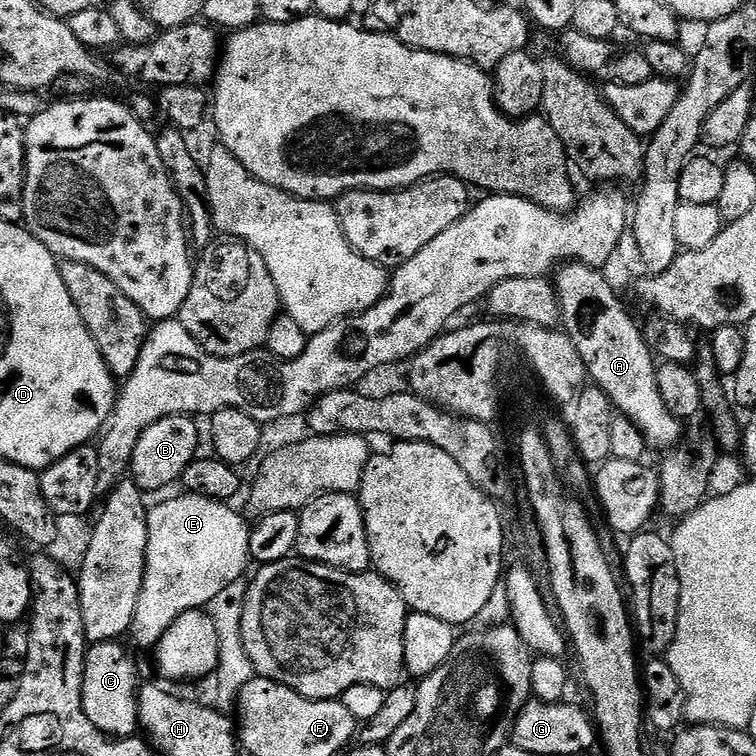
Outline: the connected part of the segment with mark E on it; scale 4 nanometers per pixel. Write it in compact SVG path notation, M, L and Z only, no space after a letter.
M179 494L180 496L172 496L169 500L164 500L161 504L151 505L148 508L148 545L146 546L146 562L144 563L144 589L138 598L138 606L134 610L134 618L132 619L132 627L130 636L133 636L142 647L148 650L155 649L159 640L166 634L171 624L186 611L194 611L196 609L207 609L208 603L212 598L221 593L230 582L243 577L250 565L250 524L247 519L239 511L232 509L231 503L222 500L211 500L205 496L194 496L191 494Z

